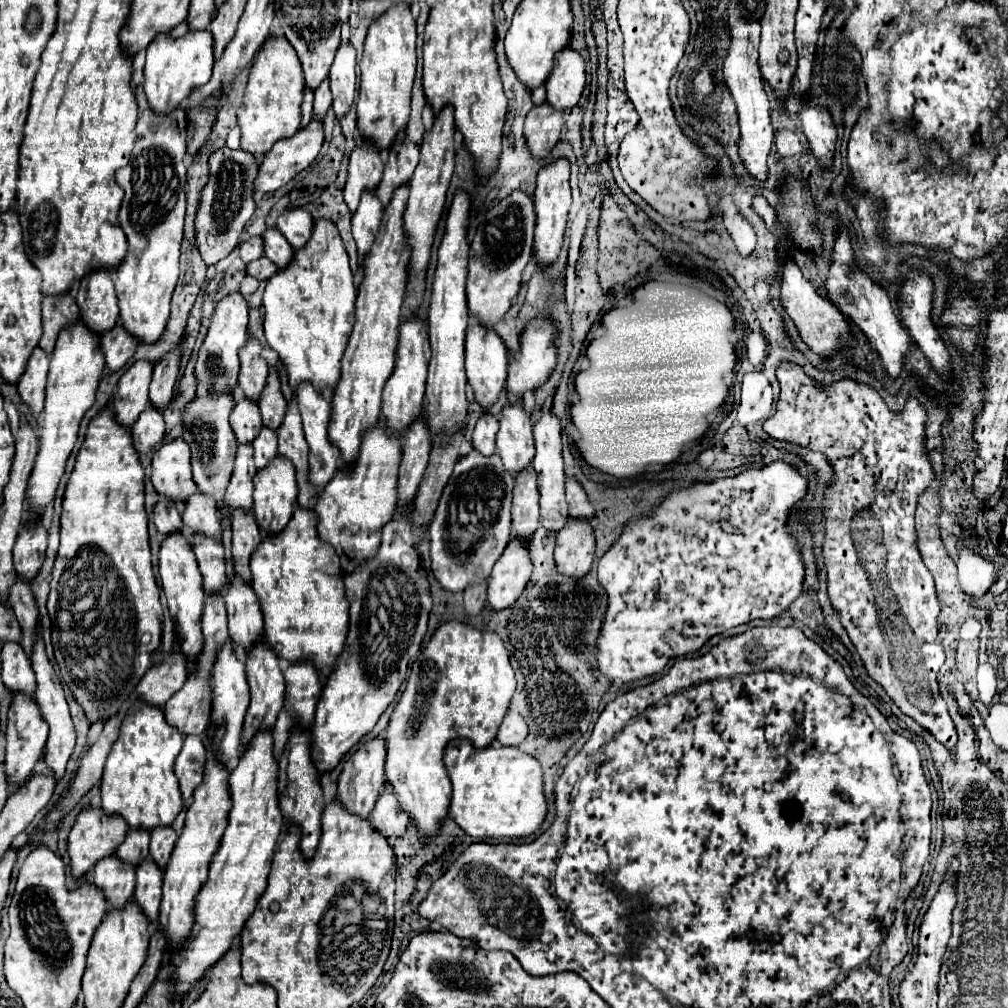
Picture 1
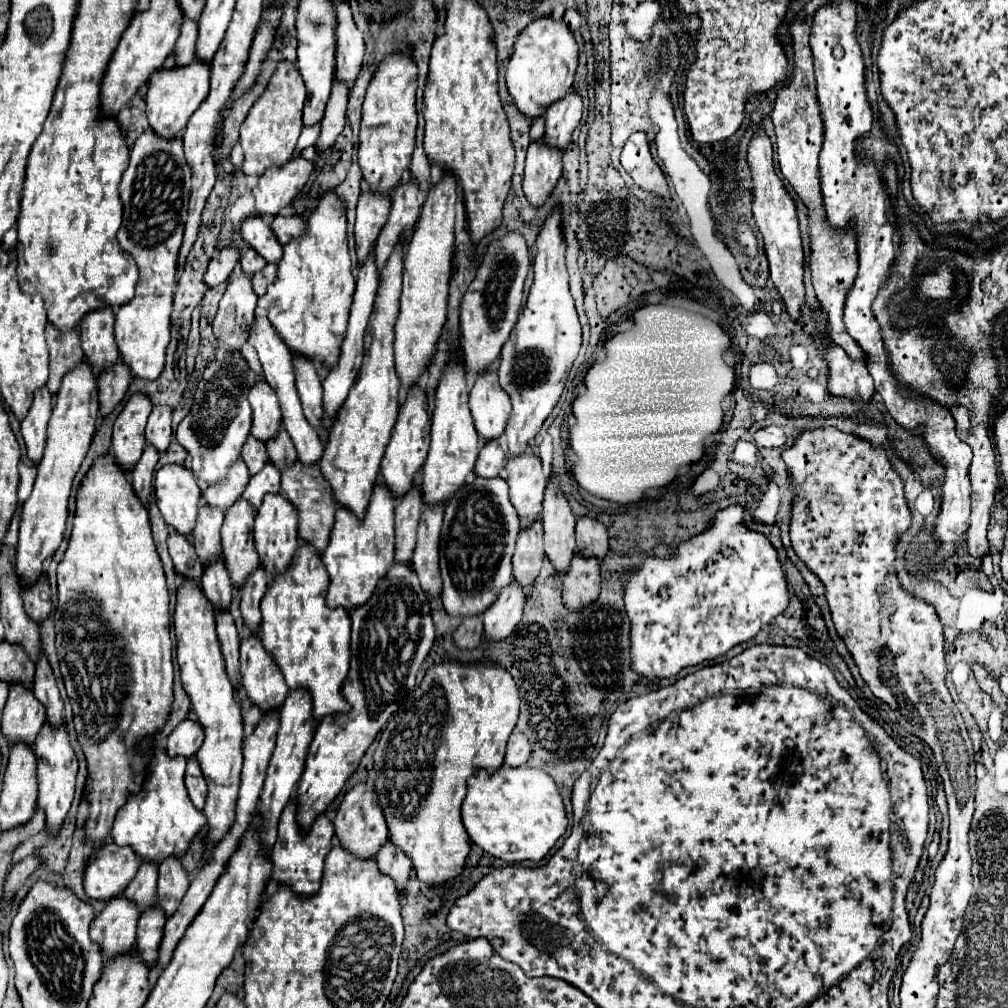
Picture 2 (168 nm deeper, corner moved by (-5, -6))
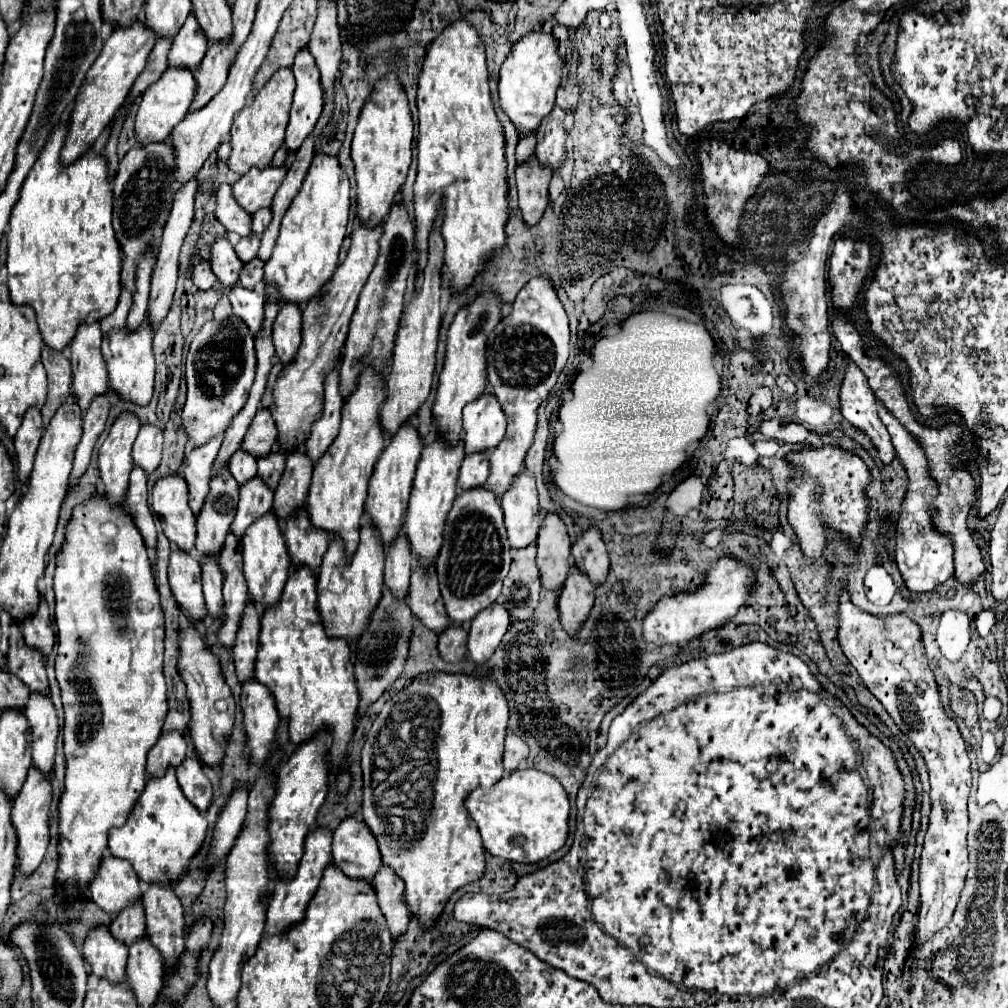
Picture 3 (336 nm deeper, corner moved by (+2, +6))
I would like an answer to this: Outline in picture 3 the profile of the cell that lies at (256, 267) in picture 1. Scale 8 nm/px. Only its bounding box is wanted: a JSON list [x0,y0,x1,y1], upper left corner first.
[240,258,264,290]

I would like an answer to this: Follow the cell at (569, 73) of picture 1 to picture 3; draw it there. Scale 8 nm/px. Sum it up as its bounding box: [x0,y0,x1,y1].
[536,106,566,168]

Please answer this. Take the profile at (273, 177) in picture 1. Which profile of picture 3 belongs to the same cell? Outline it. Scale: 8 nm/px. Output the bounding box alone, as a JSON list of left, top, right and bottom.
[232,166,288,214]

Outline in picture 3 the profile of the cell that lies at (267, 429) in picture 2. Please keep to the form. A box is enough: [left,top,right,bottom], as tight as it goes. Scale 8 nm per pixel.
[242,406,278,458]

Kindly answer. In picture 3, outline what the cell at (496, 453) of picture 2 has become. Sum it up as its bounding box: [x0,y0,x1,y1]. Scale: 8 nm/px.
[460,450,490,488]

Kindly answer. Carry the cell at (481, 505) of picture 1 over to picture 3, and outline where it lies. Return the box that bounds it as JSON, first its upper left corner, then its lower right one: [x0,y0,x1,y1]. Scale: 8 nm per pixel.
[436,486,510,624]

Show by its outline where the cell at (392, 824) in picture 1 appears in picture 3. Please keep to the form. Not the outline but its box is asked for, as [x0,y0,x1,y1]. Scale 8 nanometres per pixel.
[374,866,408,938]

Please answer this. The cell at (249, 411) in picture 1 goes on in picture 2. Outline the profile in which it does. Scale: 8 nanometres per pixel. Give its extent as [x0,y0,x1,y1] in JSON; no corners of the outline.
[241,436,267,476]

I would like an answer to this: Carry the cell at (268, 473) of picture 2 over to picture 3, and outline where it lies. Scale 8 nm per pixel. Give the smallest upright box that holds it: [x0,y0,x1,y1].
[230,476,274,536]

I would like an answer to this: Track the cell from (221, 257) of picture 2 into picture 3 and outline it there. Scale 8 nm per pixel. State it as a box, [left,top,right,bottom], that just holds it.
[192,260,216,290]

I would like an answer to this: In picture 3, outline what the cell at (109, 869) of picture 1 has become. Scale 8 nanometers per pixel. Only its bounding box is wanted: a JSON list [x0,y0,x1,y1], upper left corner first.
[82,924,128,982]

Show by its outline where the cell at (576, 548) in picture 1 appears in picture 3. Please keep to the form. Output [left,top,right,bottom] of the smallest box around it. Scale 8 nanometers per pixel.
[558,566,596,634]

